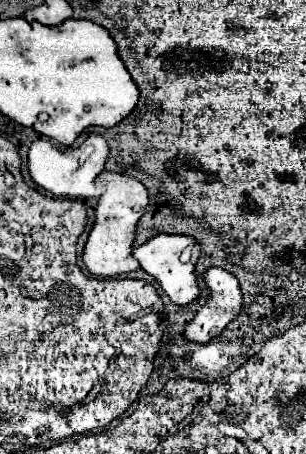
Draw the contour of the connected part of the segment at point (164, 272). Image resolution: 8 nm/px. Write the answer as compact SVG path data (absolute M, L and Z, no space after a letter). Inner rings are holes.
M156 235L154 239L150 239L148 243L140 245L134 249L134 259L138 259L140 267L152 275L160 285L162 289L166 291L166 295L178 303L178 305L188 305L192 303L194 299L200 297L200 289L198 289L198 283L196 283L196 259L198 255L192 255L192 261L188 263L182 263L182 253L184 249L190 245L190 243L196 243L194 237L190 235Z

